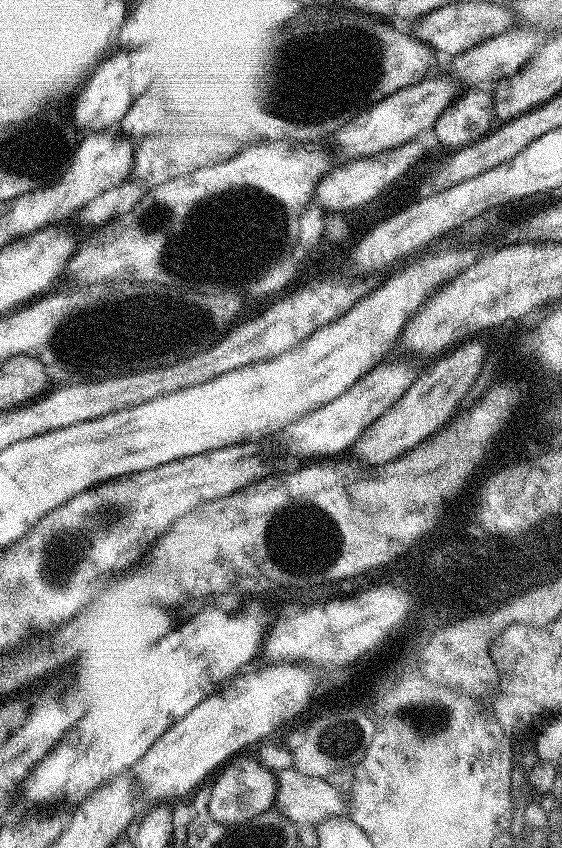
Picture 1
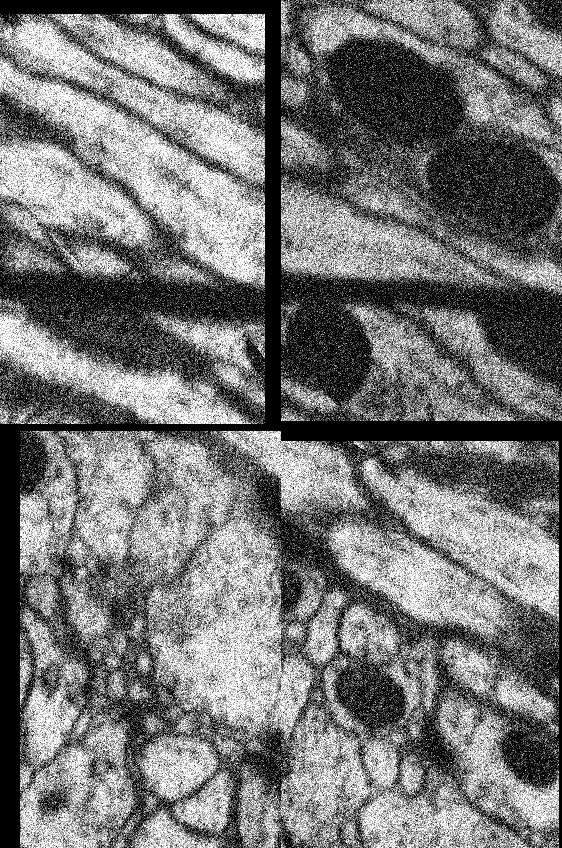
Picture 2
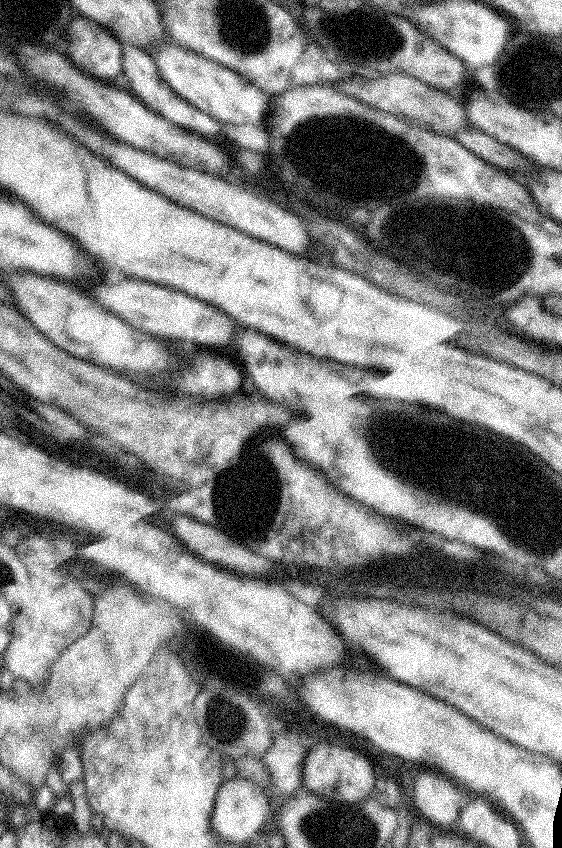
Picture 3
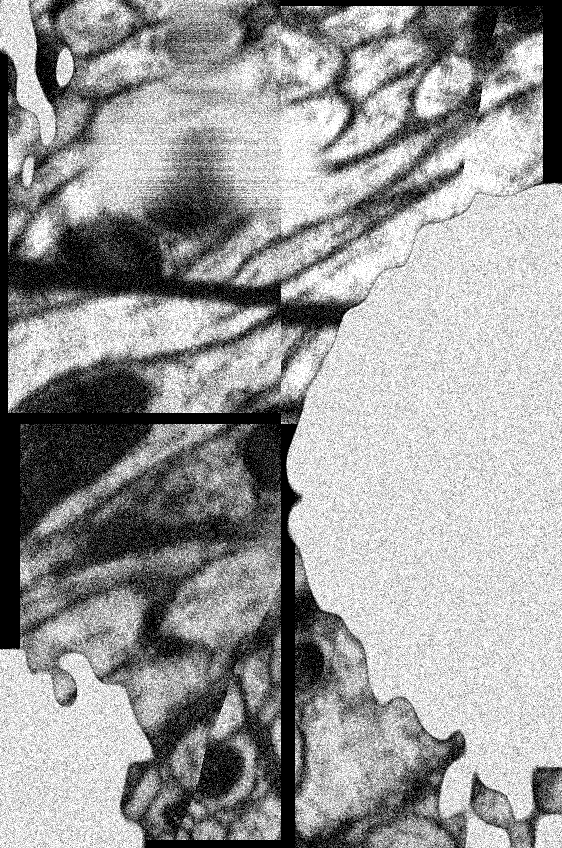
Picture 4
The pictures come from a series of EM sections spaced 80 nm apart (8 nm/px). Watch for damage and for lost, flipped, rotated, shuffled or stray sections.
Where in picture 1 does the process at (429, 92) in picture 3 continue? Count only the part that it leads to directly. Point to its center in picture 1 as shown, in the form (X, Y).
(159, 158)

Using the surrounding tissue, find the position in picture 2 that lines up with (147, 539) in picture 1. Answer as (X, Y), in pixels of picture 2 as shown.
(486, 360)

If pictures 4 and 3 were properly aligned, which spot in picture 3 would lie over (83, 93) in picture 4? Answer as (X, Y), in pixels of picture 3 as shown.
(486, 100)

